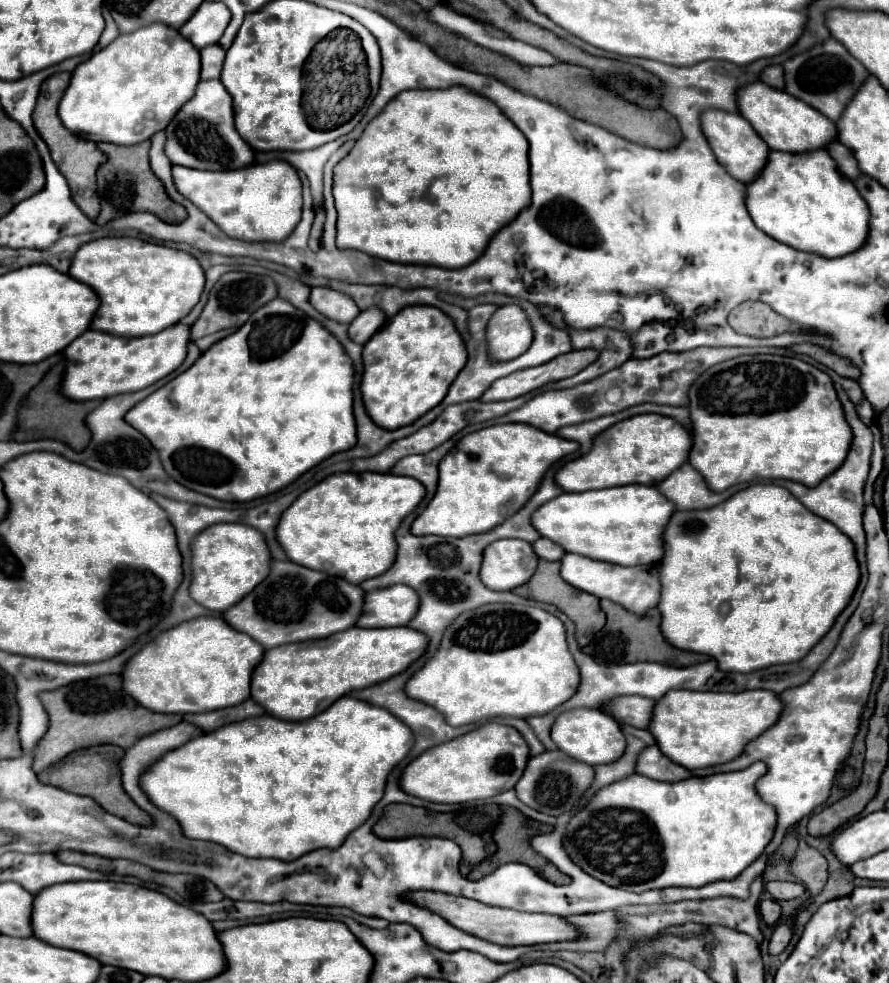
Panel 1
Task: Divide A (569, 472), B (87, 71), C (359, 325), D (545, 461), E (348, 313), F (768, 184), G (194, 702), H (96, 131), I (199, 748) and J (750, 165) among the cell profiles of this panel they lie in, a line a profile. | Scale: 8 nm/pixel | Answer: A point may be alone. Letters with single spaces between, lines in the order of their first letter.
A
B H
C
D
E
F
G
I
J

